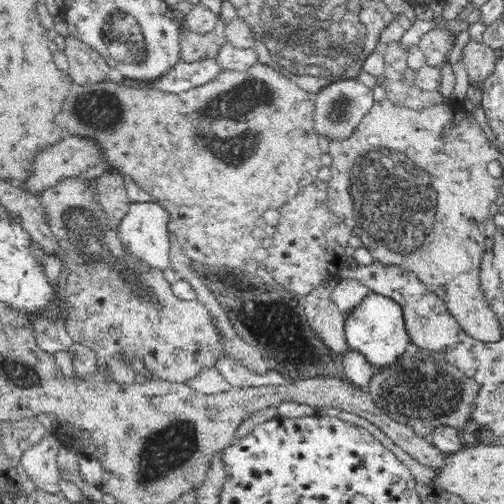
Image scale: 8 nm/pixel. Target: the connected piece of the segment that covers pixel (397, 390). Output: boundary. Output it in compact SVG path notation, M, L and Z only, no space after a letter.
M412 343L398 360L376 371L366 387L367 394L382 413L425 437L429 437L438 426L455 429L464 426L472 417L470 412L479 390L480 385L474 379L466 377L448 362L434 360L431 356L427 358Z

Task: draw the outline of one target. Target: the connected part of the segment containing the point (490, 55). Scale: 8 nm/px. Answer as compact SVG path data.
M471 41L462 49L462 60L469 74L469 80L481 83L496 66L494 49L483 42Z

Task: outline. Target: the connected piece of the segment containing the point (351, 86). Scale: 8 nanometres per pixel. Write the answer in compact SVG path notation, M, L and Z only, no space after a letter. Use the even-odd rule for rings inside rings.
M337 77L315 94L312 124L319 136L324 137L324 140L347 139L360 124L360 120L370 112L374 103L372 89L366 87L357 78Z

